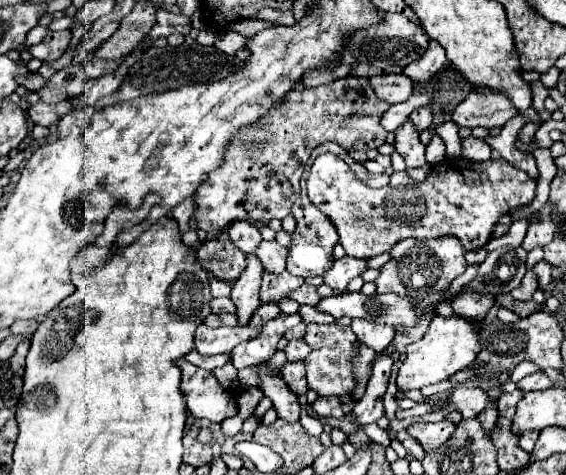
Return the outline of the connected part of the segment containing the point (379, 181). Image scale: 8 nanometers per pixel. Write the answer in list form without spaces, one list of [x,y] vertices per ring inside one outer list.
[[[346,156],[344,162],[354,170],[354,174],[356,174],[364,184],[368,184],[368,186],[372,186],[372,188],[382,188],[382,186],[386,186],[388,180],[390,180],[388,174],[370,174],[362,164],[354,162],[350,156]]]

